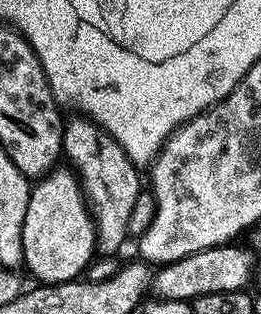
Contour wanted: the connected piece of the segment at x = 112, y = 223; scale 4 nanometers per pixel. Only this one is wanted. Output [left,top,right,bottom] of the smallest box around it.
[62,117,142,253]

